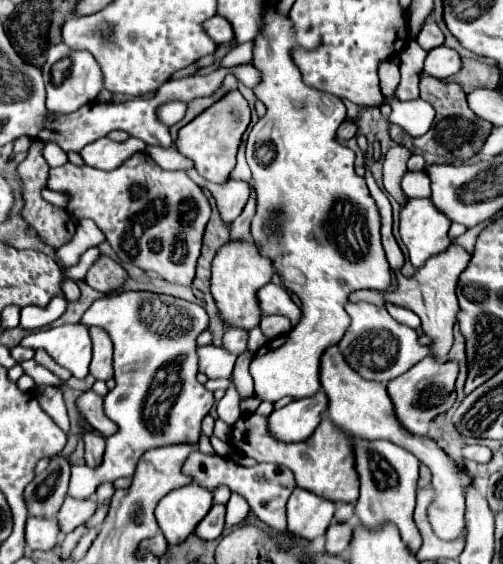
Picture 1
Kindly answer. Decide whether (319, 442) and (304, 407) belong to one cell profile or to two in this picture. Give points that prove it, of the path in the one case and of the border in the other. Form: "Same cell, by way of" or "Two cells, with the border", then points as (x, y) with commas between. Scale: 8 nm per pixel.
Two cells, with the border (268, 417), (268, 431), (276, 439), (283, 442), (302, 442), (307, 441), (315, 433), (315, 430), (322, 422), (322, 417), (325, 416)

